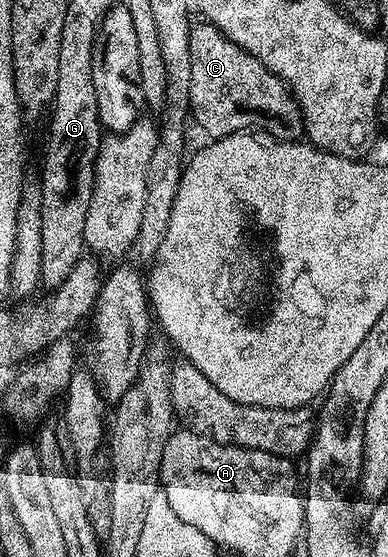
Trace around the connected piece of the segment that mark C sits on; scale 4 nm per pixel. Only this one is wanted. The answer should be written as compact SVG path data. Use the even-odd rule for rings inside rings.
M194 25L189 32L189 108L192 121L197 121L213 140L252 131L252 126L270 130L281 140L296 139L293 137L302 133L303 123L301 110L289 87L259 59L223 37L215 27L200 25Z

